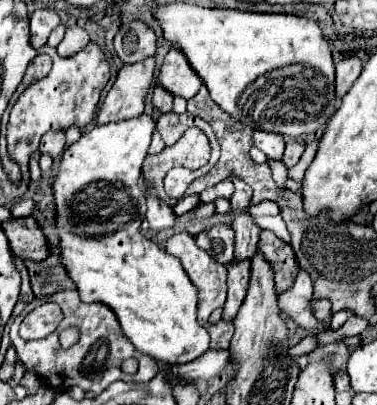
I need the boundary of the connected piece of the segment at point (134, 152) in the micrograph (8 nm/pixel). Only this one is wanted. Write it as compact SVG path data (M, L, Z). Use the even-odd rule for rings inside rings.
M141 115L139 119L93 127L83 133L77 143L65 147L51 183L55 197L55 225L61 263L75 283L81 301L107 305L117 315L125 337L141 353L159 363L183 365L195 361L209 349L209 333L197 323L197 289L187 279L179 259L161 251L141 233L141 223L145 219L145 195L139 189L139 177L153 129L153 119Z

